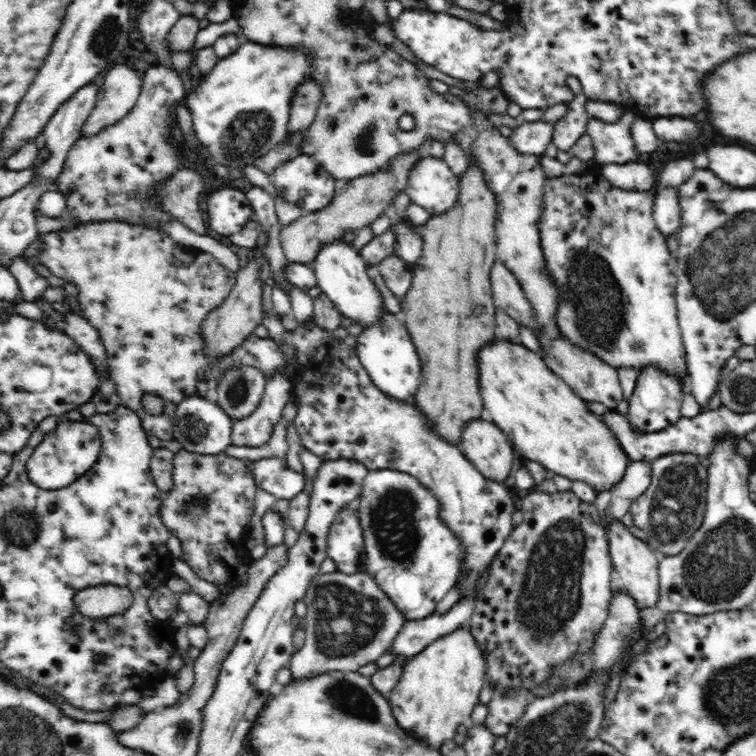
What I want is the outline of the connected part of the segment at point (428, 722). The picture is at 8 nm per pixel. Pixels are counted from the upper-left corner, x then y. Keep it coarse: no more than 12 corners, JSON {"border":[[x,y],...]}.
{"border":[[470,629],[426,645],[388,699],[438,750],[489,684]]}

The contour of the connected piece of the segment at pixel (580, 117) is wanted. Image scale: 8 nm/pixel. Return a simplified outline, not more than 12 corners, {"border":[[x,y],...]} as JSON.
{"border":[[578,78],[566,83],[574,92],[565,116],[554,123],[550,141],[569,151],[587,132],[588,98]]}

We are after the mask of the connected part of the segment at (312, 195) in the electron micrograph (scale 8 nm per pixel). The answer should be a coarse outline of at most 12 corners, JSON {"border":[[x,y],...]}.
{"border":[[300,153],[269,176],[277,195],[314,212],[338,181]]}

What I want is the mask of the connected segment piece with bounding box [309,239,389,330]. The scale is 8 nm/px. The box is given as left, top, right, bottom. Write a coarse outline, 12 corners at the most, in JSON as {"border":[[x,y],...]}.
{"border":[[338,239],[309,264],[321,292],[364,330],[388,314],[361,254]]}

